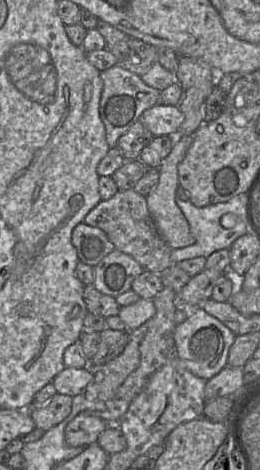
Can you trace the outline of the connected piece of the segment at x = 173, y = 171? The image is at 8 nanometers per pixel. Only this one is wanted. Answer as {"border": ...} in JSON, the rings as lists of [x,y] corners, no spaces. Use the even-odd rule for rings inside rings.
{"border":[[[176,135],[170,153],[162,160],[159,171],[157,186],[146,196],[146,202],[154,223],[165,243],[171,249],[182,248],[191,245],[194,238],[190,232],[188,221],[178,207],[175,197],[179,186],[178,166],[183,160],[188,148],[193,142],[193,135]]]}

